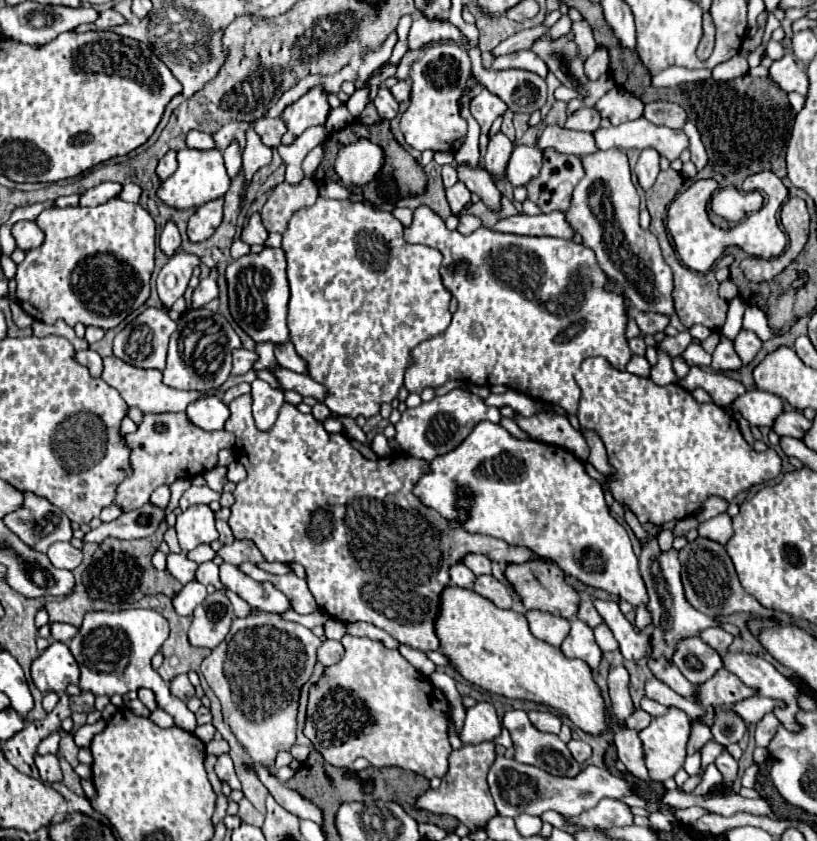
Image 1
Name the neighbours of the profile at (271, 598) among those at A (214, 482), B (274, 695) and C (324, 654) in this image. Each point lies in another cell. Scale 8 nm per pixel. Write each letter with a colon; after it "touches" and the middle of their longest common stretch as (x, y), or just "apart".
A: apart
B: touches (268, 611)
C: apart

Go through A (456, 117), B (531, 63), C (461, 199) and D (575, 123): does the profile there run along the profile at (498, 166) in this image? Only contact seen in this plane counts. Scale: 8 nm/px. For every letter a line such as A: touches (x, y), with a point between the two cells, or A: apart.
A: apart
B: apart
C: apart
D: apart

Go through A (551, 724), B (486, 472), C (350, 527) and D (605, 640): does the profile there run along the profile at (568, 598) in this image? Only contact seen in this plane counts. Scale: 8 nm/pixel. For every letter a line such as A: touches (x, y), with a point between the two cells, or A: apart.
A: apart
B: touches (553, 564)
C: touches (521, 562)
D: apart

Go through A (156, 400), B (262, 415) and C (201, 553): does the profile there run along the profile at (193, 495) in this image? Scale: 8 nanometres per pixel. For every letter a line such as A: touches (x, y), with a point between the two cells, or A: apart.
A: apart
B: apart
C: apart

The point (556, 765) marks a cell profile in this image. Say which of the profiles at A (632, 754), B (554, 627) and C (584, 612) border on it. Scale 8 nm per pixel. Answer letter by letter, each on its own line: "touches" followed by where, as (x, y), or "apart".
A: apart
B: apart
C: apart

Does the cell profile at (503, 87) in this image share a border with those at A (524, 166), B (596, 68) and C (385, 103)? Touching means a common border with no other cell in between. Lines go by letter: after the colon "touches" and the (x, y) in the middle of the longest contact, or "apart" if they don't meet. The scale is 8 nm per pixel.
A: apart
B: apart
C: apart

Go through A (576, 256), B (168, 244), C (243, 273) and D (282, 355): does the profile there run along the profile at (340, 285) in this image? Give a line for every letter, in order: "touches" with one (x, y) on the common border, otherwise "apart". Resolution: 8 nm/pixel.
A: touches (437, 250)
B: apart
C: touches (289, 292)
D: touches (298, 355)

